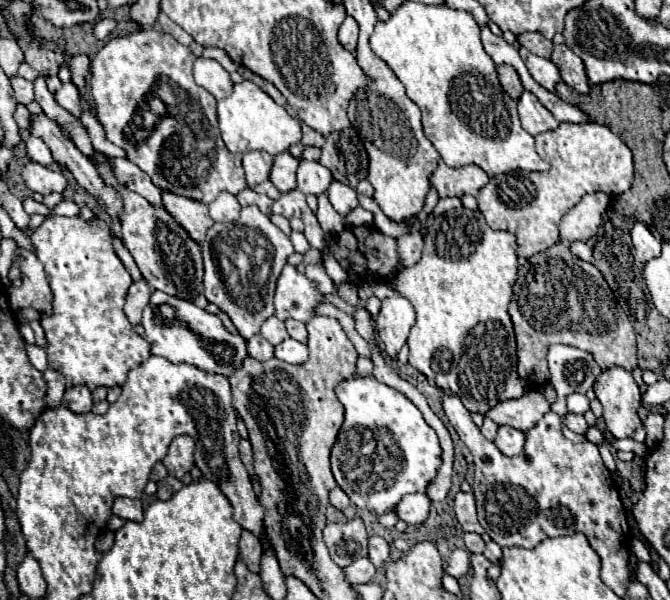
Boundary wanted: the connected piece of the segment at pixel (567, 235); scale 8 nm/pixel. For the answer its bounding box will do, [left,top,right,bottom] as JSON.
[560,192,610,242]

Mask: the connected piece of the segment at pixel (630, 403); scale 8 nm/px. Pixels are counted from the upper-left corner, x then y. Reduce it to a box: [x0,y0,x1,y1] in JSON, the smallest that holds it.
[594,366,642,440]

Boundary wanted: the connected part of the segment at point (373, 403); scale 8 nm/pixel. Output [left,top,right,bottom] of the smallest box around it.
[332,376,440,514]

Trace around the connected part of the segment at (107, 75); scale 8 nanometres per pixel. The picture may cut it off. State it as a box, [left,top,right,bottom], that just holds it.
[90,28,248,206]

